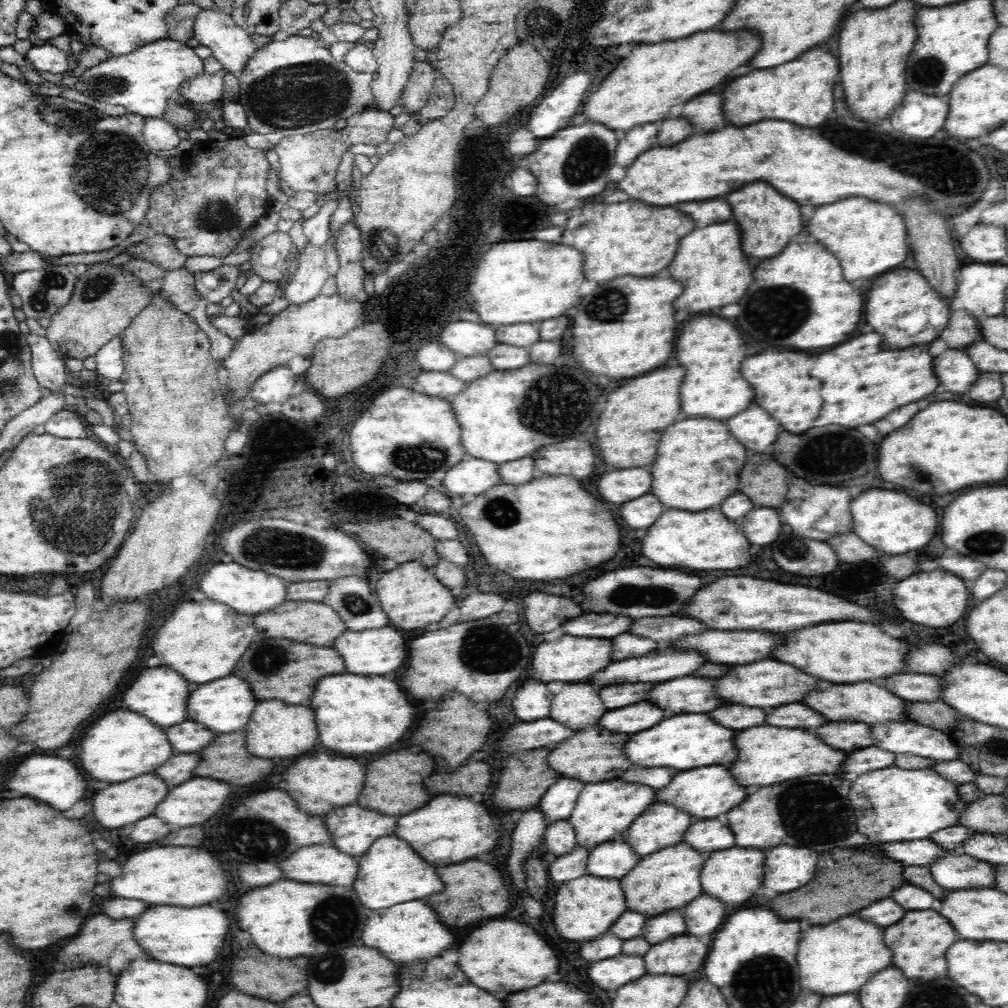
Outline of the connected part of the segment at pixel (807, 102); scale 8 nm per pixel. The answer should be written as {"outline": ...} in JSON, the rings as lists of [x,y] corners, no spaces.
{"outline":[[[823,44],[804,51],[800,60],[792,60],[778,68],[752,70],[746,76],[736,78],[724,88],[724,114],[728,122],[746,126],[760,120],[786,120],[800,126],[816,128],[834,110],[834,86],[838,82],[840,64],[836,56]]]}

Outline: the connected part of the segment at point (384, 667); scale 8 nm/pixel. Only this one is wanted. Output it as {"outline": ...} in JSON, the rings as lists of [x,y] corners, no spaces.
{"outline":[[[380,628],[380,630],[366,630],[366,632],[344,632],[340,638],[332,644],[338,655],[344,659],[345,672],[356,674],[388,674],[398,670],[408,656],[406,640],[400,630],[394,628]]]}

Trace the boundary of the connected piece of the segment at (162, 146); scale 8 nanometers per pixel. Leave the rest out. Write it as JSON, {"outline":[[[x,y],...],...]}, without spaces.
{"outline":[[[145,117],[143,126],[143,138],[146,140],[149,149],[155,151],[166,151],[171,153],[180,144],[178,129],[174,128],[163,118]]]}

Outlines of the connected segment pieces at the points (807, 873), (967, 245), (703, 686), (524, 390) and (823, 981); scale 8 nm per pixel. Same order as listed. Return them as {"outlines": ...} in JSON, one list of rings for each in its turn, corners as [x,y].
{"outlines":[[[[782,844],[766,852],[764,886],[776,892],[790,892],[808,884],[818,868],[818,854],[808,848]]],[[[976,223],[966,236],[958,241],[960,254],[968,254],[976,262],[998,262],[1007,254],[1007,234],[1002,227],[996,225]]],[[[682,676],[658,684],[648,694],[648,700],[660,708],[664,708],[666,718],[674,714],[696,714],[710,712],[722,704],[724,700],[716,698],[714,682],[700,676]]],[[[526,364],[516,370],[490,372],[488,376],[472,380],[468,384],[468,390],[460,392],[450,403],[454,406],[456,420],[460,422],[460,438],[468,456],[500,465],[524,458],[546,444],[554,444],[584,434],[592,426],[594,406],[600,396],[602,390],[580,368],[570,368],[570,366],[556,368],[552,364]]],[[[844,916],[826,926],[806,926],[798,946],[800,982],[822,996],[858,992],[870,976],[892,964],[892,952],[884,944],[884,930],[860,916]]]]}

